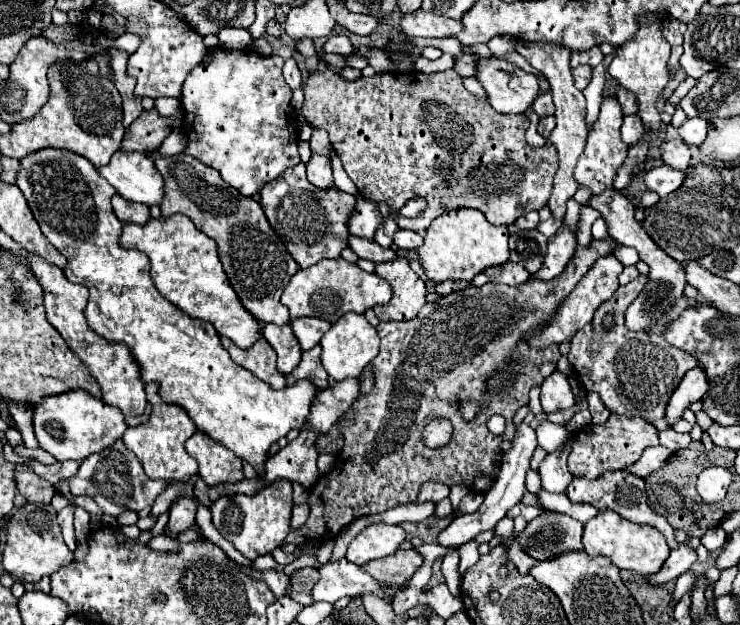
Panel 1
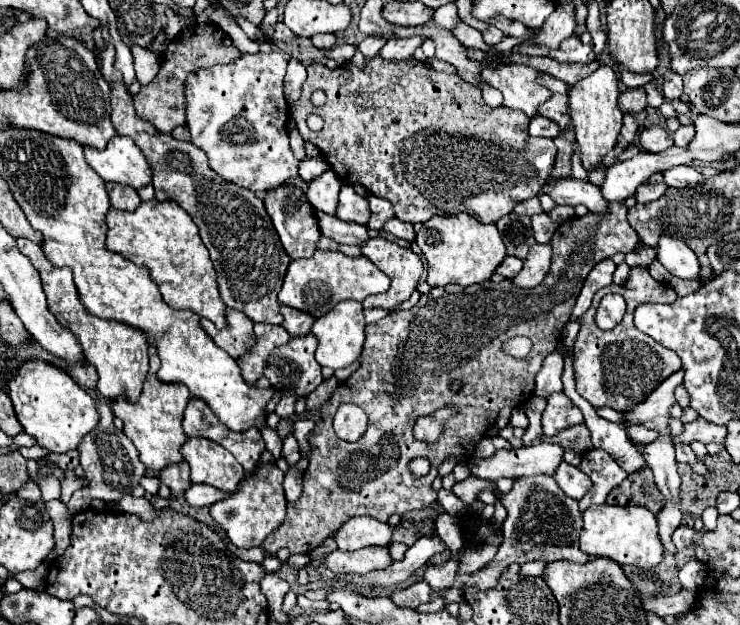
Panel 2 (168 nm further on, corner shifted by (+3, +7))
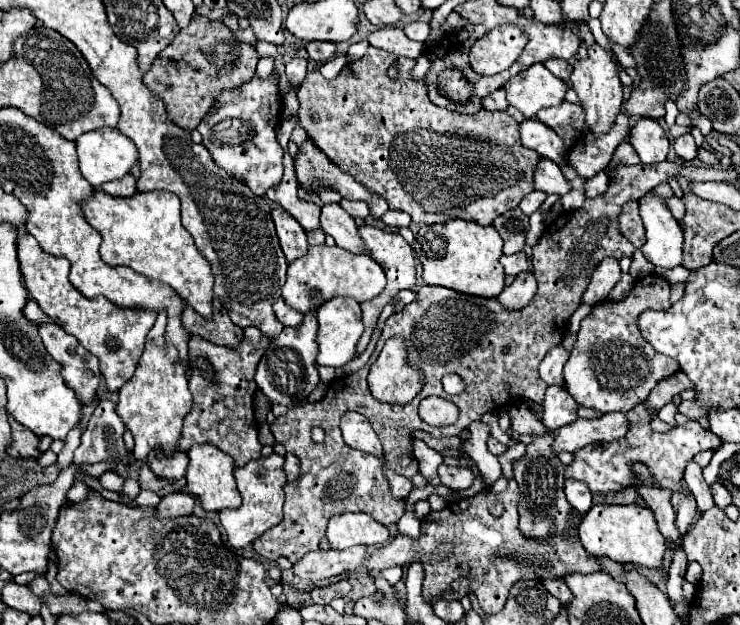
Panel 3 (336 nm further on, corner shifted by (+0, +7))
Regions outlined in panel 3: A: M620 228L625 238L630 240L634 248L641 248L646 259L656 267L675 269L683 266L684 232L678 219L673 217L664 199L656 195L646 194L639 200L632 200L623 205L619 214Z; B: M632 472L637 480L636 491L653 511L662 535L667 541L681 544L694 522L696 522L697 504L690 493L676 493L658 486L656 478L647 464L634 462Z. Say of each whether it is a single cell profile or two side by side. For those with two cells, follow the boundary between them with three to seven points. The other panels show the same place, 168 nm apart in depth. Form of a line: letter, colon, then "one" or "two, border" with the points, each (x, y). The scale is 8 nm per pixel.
A: two, border (638, 200), (639, 214), (645, 232), (645, 241), (639, 247)
B: two, border (674, 492), (670, 496), (669, 501), (675, 511), (674, 524), (681, 538)

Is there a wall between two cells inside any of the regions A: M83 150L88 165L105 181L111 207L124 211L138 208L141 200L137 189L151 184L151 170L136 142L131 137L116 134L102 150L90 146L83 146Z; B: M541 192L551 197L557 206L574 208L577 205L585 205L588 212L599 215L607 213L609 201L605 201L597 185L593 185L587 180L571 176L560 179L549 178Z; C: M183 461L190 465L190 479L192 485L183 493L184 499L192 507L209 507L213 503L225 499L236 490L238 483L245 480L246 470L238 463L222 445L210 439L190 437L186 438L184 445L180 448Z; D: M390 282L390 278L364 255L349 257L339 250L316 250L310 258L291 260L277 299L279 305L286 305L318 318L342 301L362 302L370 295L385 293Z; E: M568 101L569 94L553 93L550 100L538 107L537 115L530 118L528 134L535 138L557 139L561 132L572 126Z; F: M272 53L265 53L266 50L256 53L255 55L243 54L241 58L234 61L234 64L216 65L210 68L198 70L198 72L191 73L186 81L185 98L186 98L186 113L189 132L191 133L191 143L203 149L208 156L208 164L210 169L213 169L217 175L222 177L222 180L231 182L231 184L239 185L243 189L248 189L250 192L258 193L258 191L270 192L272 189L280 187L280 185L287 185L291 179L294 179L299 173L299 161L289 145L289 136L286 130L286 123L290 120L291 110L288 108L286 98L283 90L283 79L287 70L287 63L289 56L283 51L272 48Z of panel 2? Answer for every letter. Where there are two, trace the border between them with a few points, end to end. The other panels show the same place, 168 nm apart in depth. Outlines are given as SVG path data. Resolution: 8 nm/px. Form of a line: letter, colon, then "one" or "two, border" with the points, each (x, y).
A: two, border (105, 182), (128, 184), (136, 189)
B: one
C: two, border (192, 484), (194, 482), (209, 484), (228, 494)
D: one
E: two, border (537, 115), (545, 116), (561, 131)
F: one

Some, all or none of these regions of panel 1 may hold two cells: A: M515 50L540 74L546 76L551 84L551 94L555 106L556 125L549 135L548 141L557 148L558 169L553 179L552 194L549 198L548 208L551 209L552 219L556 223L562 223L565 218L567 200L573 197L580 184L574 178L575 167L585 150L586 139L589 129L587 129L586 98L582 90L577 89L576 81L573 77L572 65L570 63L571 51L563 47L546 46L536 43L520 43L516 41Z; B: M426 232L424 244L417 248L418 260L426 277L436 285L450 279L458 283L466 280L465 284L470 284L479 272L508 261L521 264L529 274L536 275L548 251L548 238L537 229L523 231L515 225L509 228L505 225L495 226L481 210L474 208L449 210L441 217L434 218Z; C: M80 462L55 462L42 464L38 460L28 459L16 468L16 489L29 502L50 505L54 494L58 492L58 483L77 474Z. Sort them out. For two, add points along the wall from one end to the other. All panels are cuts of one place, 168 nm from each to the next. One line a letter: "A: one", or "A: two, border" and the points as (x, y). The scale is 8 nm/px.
A: one
B: two, border (509, 228), (509, 237), (507, 239), (509, 260)
C: two, border (21, 465), (27, 466), (38, 475), (47, 479), (53, 485), (56, 492)

